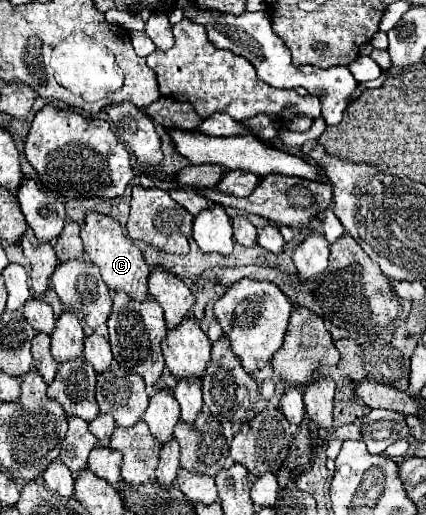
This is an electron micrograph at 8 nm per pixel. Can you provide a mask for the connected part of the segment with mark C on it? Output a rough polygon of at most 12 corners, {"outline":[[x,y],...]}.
{"outline":[[85,213],[81,241],[109,289],[145,299],[149,267],[117,219]]}

